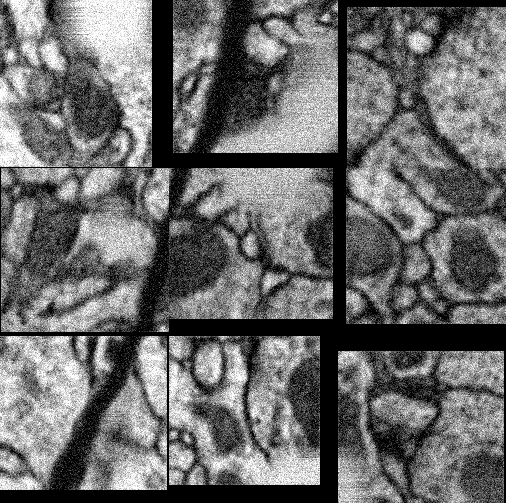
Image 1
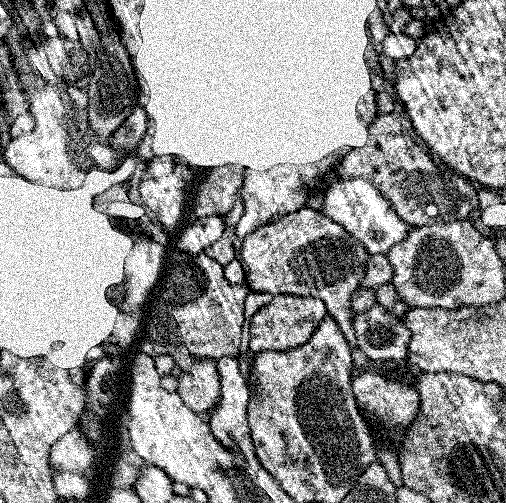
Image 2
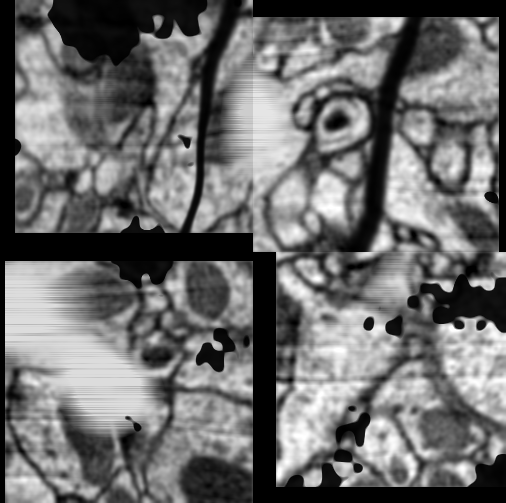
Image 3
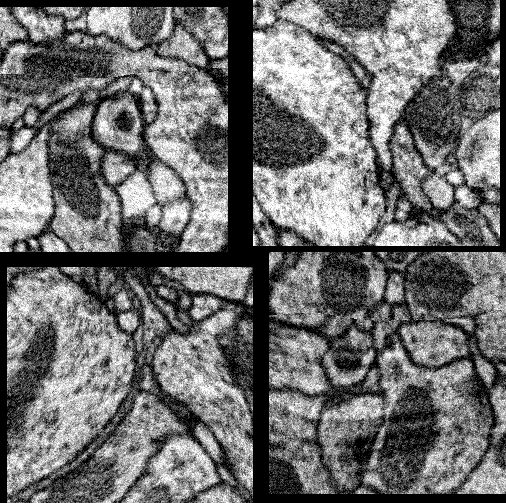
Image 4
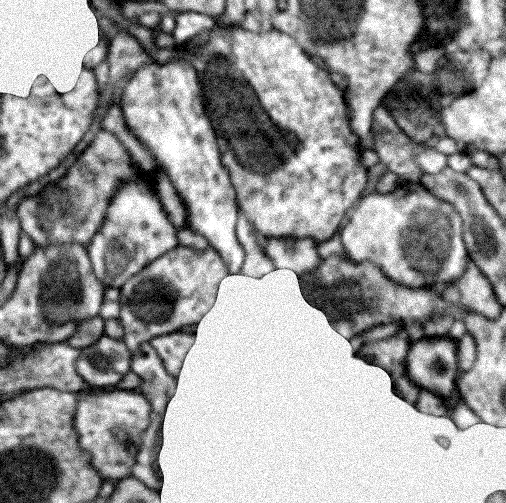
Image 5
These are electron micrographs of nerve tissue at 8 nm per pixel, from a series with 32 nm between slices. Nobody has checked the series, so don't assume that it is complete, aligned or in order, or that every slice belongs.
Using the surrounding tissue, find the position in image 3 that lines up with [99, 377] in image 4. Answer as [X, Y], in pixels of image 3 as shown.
[471, 338]

